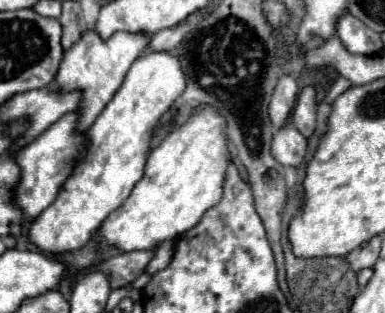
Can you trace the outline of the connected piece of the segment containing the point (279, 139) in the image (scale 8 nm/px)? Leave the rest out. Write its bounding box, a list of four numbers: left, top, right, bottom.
[272,125,308,167]

